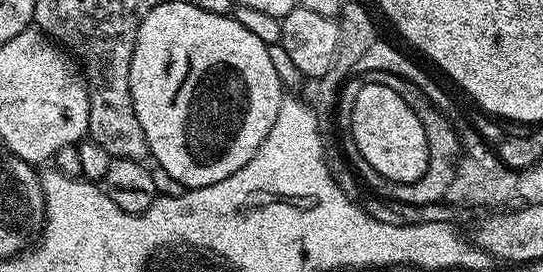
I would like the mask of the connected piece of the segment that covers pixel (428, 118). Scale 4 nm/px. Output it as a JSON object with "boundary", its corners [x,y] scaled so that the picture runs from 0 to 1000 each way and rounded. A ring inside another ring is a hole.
{"boundary":[[[680,261],[672,272],[672,298],[694,305],[702,320],[724,320],[724,335],[731,335],[731,349],[738,349],[738,364],[746,364],[746,379],[761,393],[761,423],[775,438],[775,467],[783,467],[783,511],[790,526],[790,599],[783,614],[783,643],[775,643],[775,658],[761,673],[720,680],[716,702],[720,702],[722,732],[737,739],[742,754],[801,754],[807,739],[814,743],[829,695],[849,574],[845,496],[838,485],[831,445],[821,430],[818,404],[801,390],[777,342],[773,320],[753,290],[718,272],[716,261]]]}

